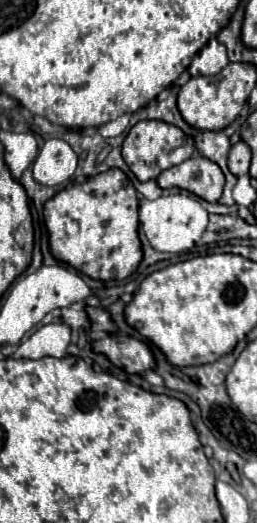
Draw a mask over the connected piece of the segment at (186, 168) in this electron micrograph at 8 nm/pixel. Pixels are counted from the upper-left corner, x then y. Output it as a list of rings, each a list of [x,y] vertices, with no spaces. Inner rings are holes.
[[[195,155],[157,177],[157,185],[161,189],[185,189],[209,203],[217,203],[225,185],[225,177],[221,169],[209,159]]]

